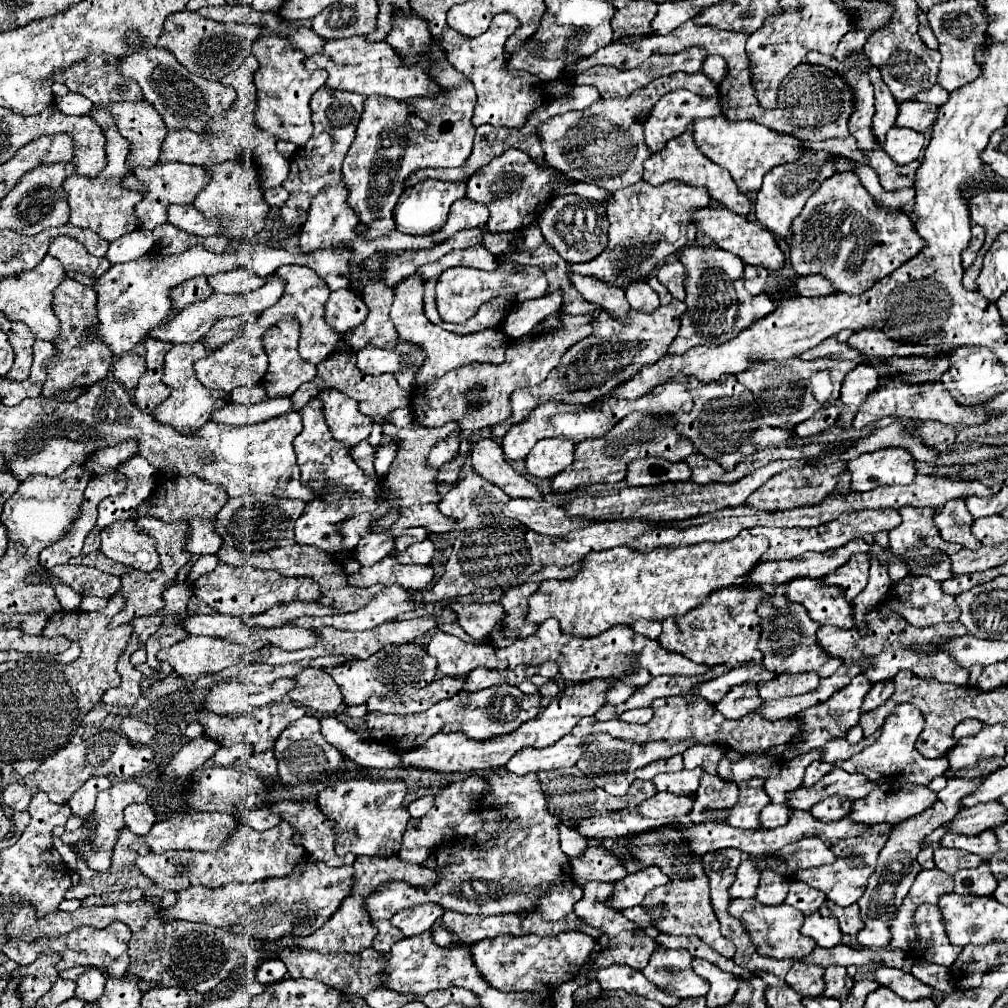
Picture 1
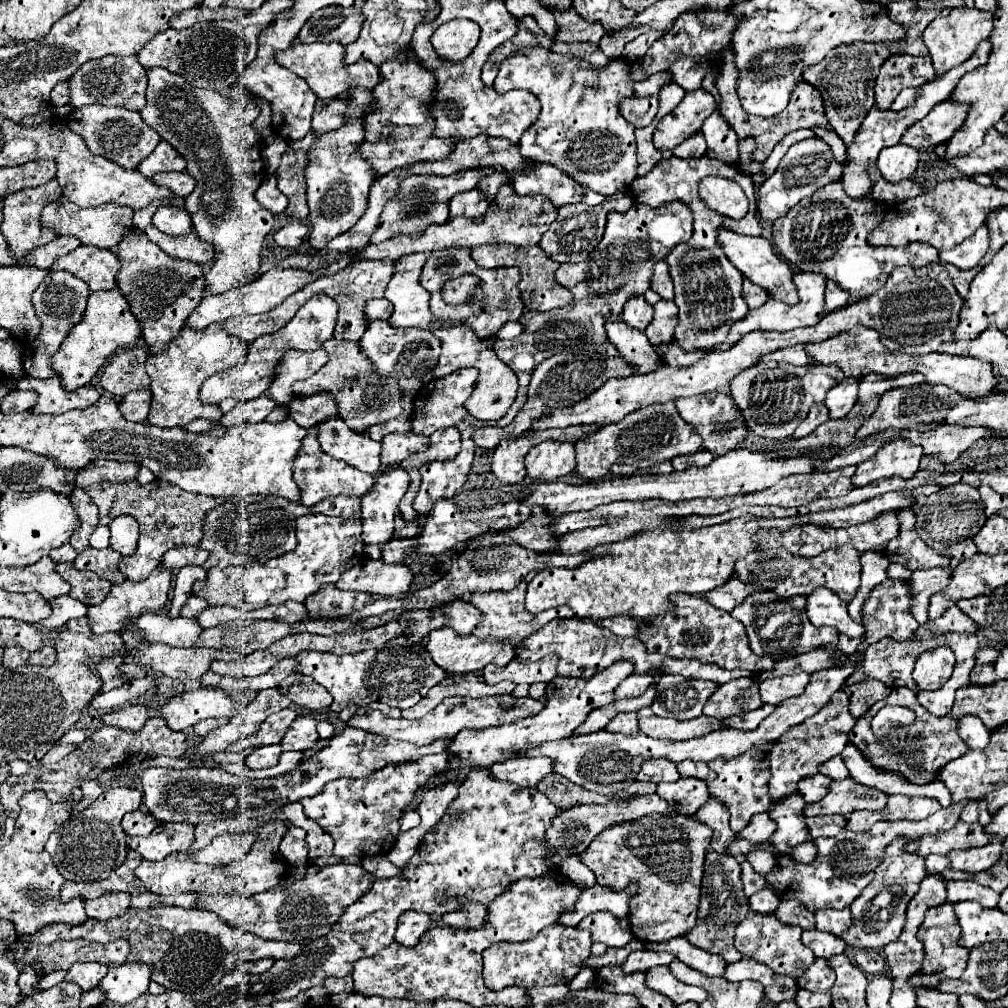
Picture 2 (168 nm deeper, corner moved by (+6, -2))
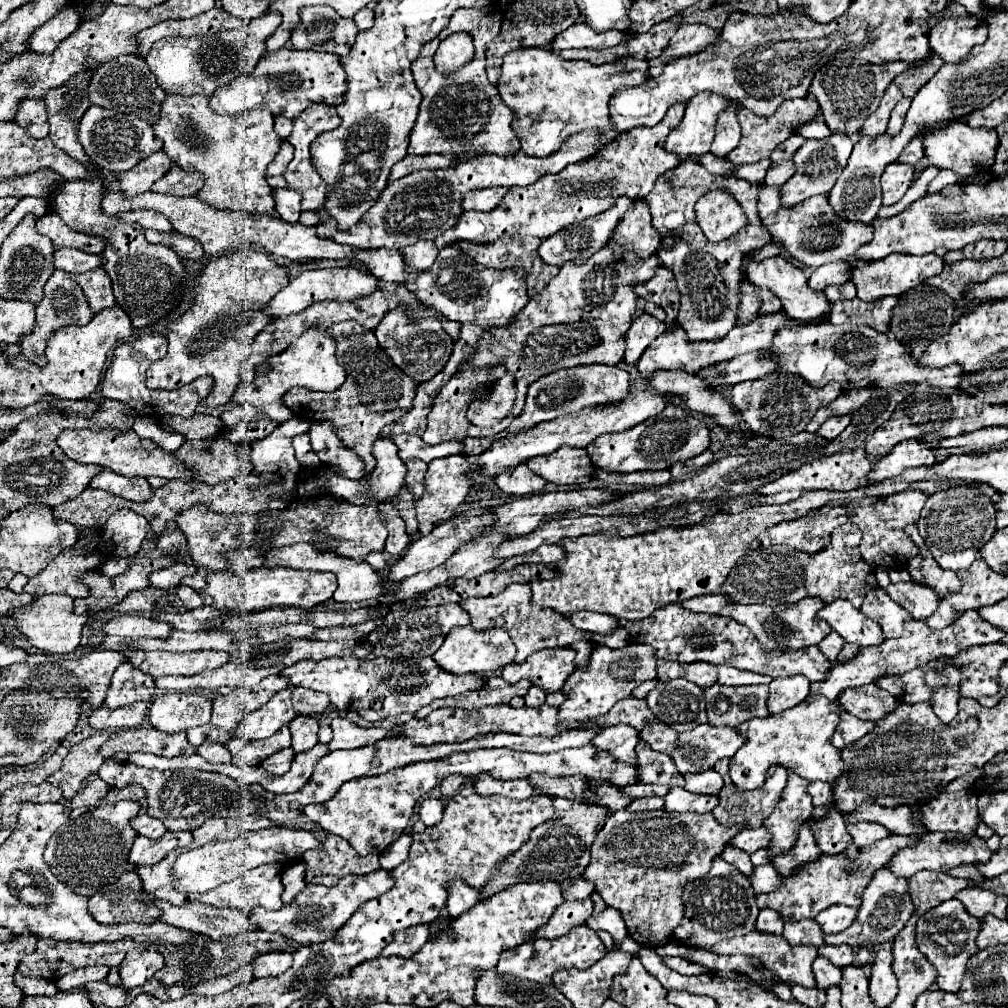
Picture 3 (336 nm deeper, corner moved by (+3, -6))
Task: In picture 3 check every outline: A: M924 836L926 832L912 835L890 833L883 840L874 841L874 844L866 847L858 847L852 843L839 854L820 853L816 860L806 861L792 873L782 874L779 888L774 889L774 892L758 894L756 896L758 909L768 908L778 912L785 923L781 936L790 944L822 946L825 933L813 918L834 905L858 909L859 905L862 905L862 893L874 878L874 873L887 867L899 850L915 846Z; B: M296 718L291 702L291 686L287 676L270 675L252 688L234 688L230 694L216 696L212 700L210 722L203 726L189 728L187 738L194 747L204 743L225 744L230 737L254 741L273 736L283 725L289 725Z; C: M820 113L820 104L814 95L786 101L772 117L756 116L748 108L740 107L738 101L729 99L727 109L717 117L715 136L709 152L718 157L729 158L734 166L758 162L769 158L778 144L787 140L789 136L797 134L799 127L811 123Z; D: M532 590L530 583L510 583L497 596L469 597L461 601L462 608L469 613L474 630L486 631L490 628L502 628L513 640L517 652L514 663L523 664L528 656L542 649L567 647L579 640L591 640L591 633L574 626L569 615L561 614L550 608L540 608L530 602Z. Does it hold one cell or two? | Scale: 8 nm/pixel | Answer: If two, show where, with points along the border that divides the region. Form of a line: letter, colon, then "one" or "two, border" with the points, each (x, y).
A: two, border (812, 919), (793, 919), (785, 923)
B: two, border (289, 686), (279, 690), (257, 708), (253, 709), (234, 729), (233, 736)
C: two, border (739, 106), (736, 109), (736, 119), (740, 127), (740, 136), (727, 157)
D: one

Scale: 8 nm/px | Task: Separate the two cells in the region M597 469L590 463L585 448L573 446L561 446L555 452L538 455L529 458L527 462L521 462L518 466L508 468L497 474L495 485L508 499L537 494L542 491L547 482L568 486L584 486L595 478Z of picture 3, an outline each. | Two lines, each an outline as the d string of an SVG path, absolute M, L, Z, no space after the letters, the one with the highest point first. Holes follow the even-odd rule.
M561 446L555 452L529 458L530 471L547 482L568 486L584 486L595 478L597 469L590 463L585 448Z
M526 462L508 468L497 474L495 485L508 499L537 494L545 487L546 482L530 471Z

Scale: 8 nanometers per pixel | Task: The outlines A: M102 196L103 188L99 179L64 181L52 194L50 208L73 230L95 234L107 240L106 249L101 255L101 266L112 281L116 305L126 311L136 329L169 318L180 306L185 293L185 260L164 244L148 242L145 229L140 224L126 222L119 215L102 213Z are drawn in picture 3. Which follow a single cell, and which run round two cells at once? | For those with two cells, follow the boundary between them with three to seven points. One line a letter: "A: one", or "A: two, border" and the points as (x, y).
A: one

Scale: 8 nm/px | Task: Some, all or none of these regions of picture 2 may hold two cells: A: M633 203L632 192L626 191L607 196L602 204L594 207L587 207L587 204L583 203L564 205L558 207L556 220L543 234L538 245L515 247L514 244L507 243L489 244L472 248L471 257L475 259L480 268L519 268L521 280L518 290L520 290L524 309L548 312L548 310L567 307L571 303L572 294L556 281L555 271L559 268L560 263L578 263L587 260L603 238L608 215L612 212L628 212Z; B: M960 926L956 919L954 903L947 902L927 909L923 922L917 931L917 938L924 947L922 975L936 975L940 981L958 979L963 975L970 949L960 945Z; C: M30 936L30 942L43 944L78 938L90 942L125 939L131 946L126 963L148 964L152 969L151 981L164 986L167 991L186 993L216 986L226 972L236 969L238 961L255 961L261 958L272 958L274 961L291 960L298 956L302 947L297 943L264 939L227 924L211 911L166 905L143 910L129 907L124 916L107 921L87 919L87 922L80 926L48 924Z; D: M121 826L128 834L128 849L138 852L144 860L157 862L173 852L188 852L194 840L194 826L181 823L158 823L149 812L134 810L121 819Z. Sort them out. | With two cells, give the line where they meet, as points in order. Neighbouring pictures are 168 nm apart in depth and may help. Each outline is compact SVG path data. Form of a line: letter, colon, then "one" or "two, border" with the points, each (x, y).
A: two, border (538, 244), (552, 259), (559, 263)
B: one
C: one
D: two, border (158, 823), (149, 835), (132, 835), (129, 838)

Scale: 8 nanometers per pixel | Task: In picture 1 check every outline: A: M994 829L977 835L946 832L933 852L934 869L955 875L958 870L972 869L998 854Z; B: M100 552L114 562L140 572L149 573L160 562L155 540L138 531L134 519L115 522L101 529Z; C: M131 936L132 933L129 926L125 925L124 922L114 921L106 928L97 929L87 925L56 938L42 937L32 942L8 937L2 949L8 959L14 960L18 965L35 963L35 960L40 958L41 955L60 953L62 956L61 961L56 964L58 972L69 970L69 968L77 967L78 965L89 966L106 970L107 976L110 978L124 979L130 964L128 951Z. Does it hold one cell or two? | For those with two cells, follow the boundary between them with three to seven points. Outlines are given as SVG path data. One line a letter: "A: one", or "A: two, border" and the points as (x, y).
A: two, border (939, 846), (964, 849), (977, 854), (984, 860)
B: one
C: one

